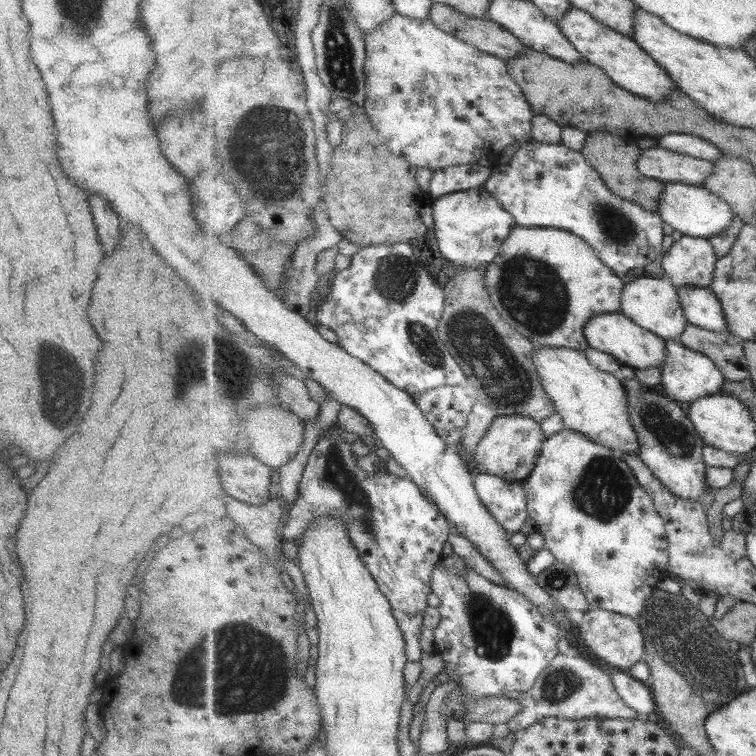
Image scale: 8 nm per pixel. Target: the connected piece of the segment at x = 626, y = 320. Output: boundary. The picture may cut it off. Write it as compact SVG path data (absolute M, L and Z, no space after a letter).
M601 313L592 316L584 326L585 338L589 345L600 352L613 356L621 365L634 370L649 370L649 368L663 368L667 360L667 345L665 339L657 336L653 331L639 326L632 318L619 313Z

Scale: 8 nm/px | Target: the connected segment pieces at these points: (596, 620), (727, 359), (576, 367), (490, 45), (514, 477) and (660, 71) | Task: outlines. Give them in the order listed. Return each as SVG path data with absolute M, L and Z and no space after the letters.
M589 609L583 614L582 623L578 626L578 632L584 648L621 671L628 671L632 666L645 659L644 631L641 624L630 616L610 610Z
M689 323L680 334L681 343L689 350L701 352L717 364L727 381L743 381L751 377L745 358L745 339L733 333L720 333Z
M537 347L533 361L541 376L541 385L557 406L566 429L580 432L593 442L621 453L640 452L640 442L629 419L627 391L619 375L599 370L589 362L586 352L571 348Z
M436 2L428 16L441 30L502 59L518 57L526 46L502 24L489 18L461 14L451 6Z
M498 416L486 432L485 438L476 447L474 455L477 469L481 473L497 475L509 482L529 480L535 470L541 449L547 440L541 424L525 416Z
M575 7L557 23L561 32L576 46L585 60L600 66L621 88L658 103L664 101L673 89L679 89L667 71L635 40L597 22L589 12Z

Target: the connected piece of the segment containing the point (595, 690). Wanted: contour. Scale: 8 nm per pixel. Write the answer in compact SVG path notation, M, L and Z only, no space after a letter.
M579 654L557 655L537 679L536 685L527 692L520 692L517 700L524 706L524 711L508 722L510 732L515 734L521 734L525 729L549 717L573 720L586 718L631 720L641 717L636 710L625 704L607 672L603 672L601 668Z

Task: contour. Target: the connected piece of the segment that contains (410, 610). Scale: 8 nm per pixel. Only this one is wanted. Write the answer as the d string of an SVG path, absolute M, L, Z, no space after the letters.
M337 425L325 431L311 453L300 484L299 497L290 506L288 521L281 530L282 538L287 542L293 542L299 548L304 534L312 528L316 518L332 516L335 520L342 520L351 542L357 547L360 557L376 579L381 592L390 600L393 614L396 615L397 622L404 632L405 642L408 642L408 660L419 662L423 656L423 648L419 644L419 630L424 625L424 614L429 608L427 598L433 593L433 573L442 559L443 546L450 540L454 531L453 524L409 476L365 472L358 466L352 444L343 439L341 432Z

